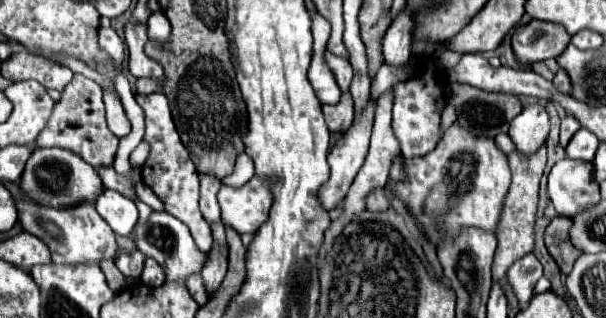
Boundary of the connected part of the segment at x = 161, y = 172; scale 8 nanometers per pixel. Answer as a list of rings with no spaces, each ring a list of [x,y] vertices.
[[[156,90],[152,94],[136,94],[136,102],[144,110],[144,120],[146,120],[146,134],[144,142],[150,144],[150,154],[140,168],[142,172],[142,182],[152,188],[152,192],[164,202],[166,212],[176,216],[180,222],[184,222],[190,228],[190,234],[194,242],[198,244],[200,250],[210,252],[212,250],[212,232],[206,220],[200,214],[198,208],[198,188],[200,188],[200,178],[196,174],[196,166],[190,160],[188,150],[182,146],[180,136],[176,132],[172,112],[168,106],[168,98],[162,90]]]

